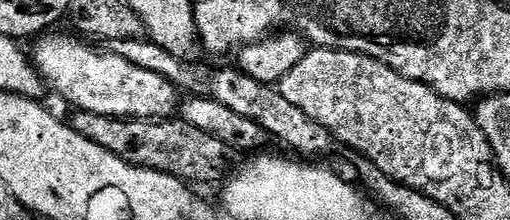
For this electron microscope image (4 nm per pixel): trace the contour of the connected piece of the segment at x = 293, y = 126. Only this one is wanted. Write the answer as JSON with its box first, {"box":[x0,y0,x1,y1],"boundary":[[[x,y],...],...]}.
{"box":[207,67,336,158],"boundary":[[[232,67],[218,70],[208,78],[207,93],[210,98],[227,106],[228,110],[235,111],[236,114],[249,118],[256,122],[267,135],[273,139],[278,138],[284,145],[294,150],[295,155],[302,158],[322,158],[336,149],[336,141],[330,131],[324,126],[309,118],[302,110],[297,109],[288,102],[277,87],[260,82],[248,75],[243,74],[241,69]]]}

